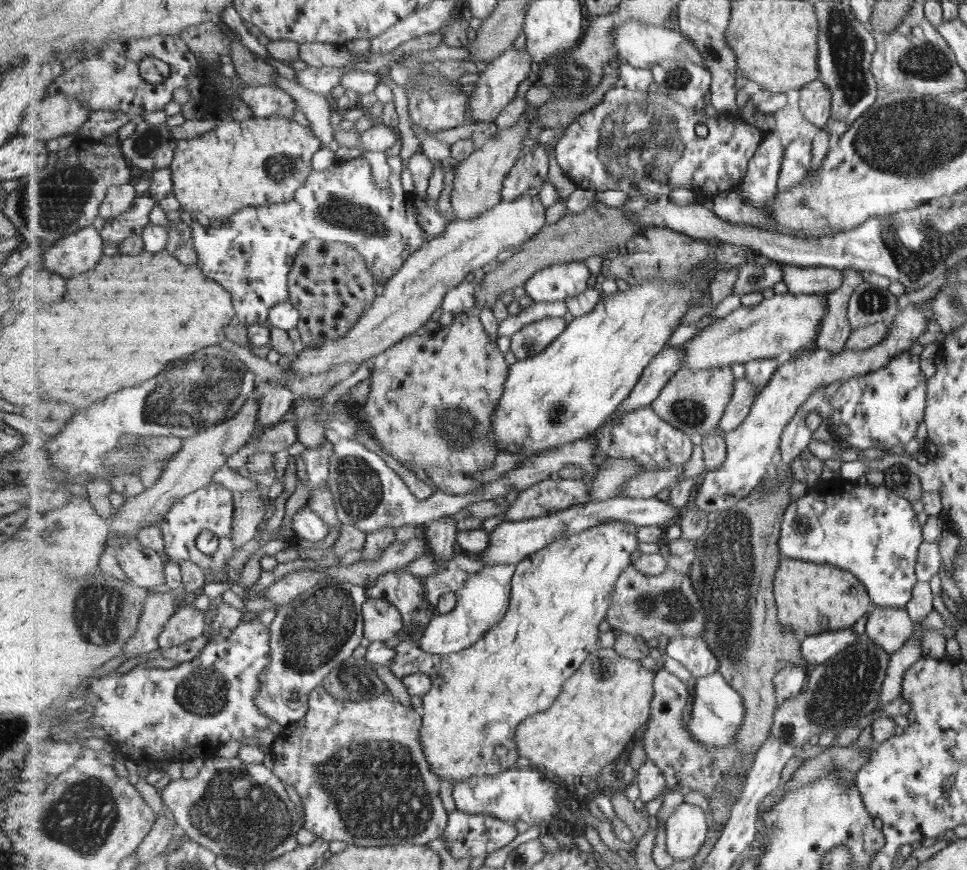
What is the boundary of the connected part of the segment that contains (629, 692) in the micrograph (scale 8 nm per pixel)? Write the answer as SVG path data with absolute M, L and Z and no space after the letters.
M613 648L593 650L579 671L564 684L564 691L553 707L529 716L517 727L514 738L520 756L529 759L531 767L561 779L573 775L577 780L585 781L599 775L650 722L652 701L656 694L656 674L657 672L646 668L641 661L619 656Z

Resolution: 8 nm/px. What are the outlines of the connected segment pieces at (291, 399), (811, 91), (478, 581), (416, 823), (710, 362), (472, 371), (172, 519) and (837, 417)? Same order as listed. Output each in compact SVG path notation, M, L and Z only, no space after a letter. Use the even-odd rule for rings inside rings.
M266 380L256 385L261 395L261 408L258 414L258 424L263 430L276 428L284 421L285 414L289 412L291 404L296 402L296 396L291 388L285 388L275 384L272 380Z
M820 78L800 90L799 108L805 122L813 127L825 127L832 118L833 92Z
M516 564L487 565L465 582L456 593L455 607L445 614L438 614L424 630L419 640L420 648L433 655L449 655L465 651L484 639L484 635L504 620L512 599L512 578Z
M322 685L312 693L309 700L310 710L303 719L296 723L290 723L283 731L275 737L271 743L272 751L268 762L274 770L276 776L288 785L292 785L294 790L299 794L302 806L304 808L304 828L316 834L316 838L335 842L343 840L348 845L357 845L365 847L387 847L397 845L426 845L433 840L443 841L445 830L449 822L449 814L443 808L441 802L441 788L439 788L440 778L432 772L429 767L425 750L421 746L421 725L423 725L422 716L419 716L413 708L403 706L389 690L376 698L366 699L362 702L345 701L334 698Z
M774 294L771 298L763 299L757 306L748 307L743 304L727 316L717 319L711 318L711 324L695 333L695 336L685 342L685 362L680 368L687 369L709 369L715 367L729 367L731 364L745 364L757 359L782 360L793 357L805 347L817 342L819 334L828 318L830 308L829 298L815 294Z
M459 313L456 314L451 326L445 326L439 331L429 334L417 334L407 336L393 344L389 350L375 357L373 362L373 371L371 374L371 382L369 383L369 396L362 406L365 411L365 420L370 423L373 428L375 440L383 450L397 460L401 466L411 465L413 468L450 468L457 473L467 473L472 476L474 472L480 470L488 475L488 470L494 465L495 456L499 448L497 448L497 438L492 434L493 411L497 410L497 405L501 402L501 397L505 394L505 383L508 382L510 366L505 362L505 353L499 350L496 340L490 336L485 328L479 314L475 313Z
M212 482L206 487L192 492L184 499L181 499L169 512L165 515L165 519L159 524L163 531L165 539L165 552L171 558L171 561L191 561L198 564L203 570L212 571L216 577L216 582L223 583L232 578L230 575L227 560L237 551L236 541L233 535L236 529L233 528L233 521L236 518L236 501L234 500L234 492L225 488L223 484ZM205 530L211 531L218 538L218 547L211 555L203 554L195 547L195 540L201 532Z
M912 351L903 352L885 366L865 375L851 377L841 383L841 386L831 397L833 432L835 432L837 438L841 438L840 441L847 441L860 449L890 449L892 446L903 446L913 438L917 424L923 420L923 406L927 406L923 402L927 402L927 400L928 396L925 396L925 376L919 372L917 354Z

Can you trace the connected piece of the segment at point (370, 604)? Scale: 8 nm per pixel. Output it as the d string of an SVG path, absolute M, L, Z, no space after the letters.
M368 597L363 612L364 637L370 643L397 637L404 628L404 617L400 609L388 600Z

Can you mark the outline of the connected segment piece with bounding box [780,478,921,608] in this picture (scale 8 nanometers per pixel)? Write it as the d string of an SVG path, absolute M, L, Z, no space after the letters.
M841 478L839 484L833 484L829 490L821 494L809 494L809 506L815 506L815 514L807 516L809 527L805 533L789 532L789 528L781 528L780 547L785 558L809 561L819 564L834 564L839 568L851 571L868 588L873 604L882 607L904 608L911 588L915 584L913 566L917 558L917 546L921 544L921 526L915 520L915 512L904 497L897 496L891 488L884 484L859 486Z

